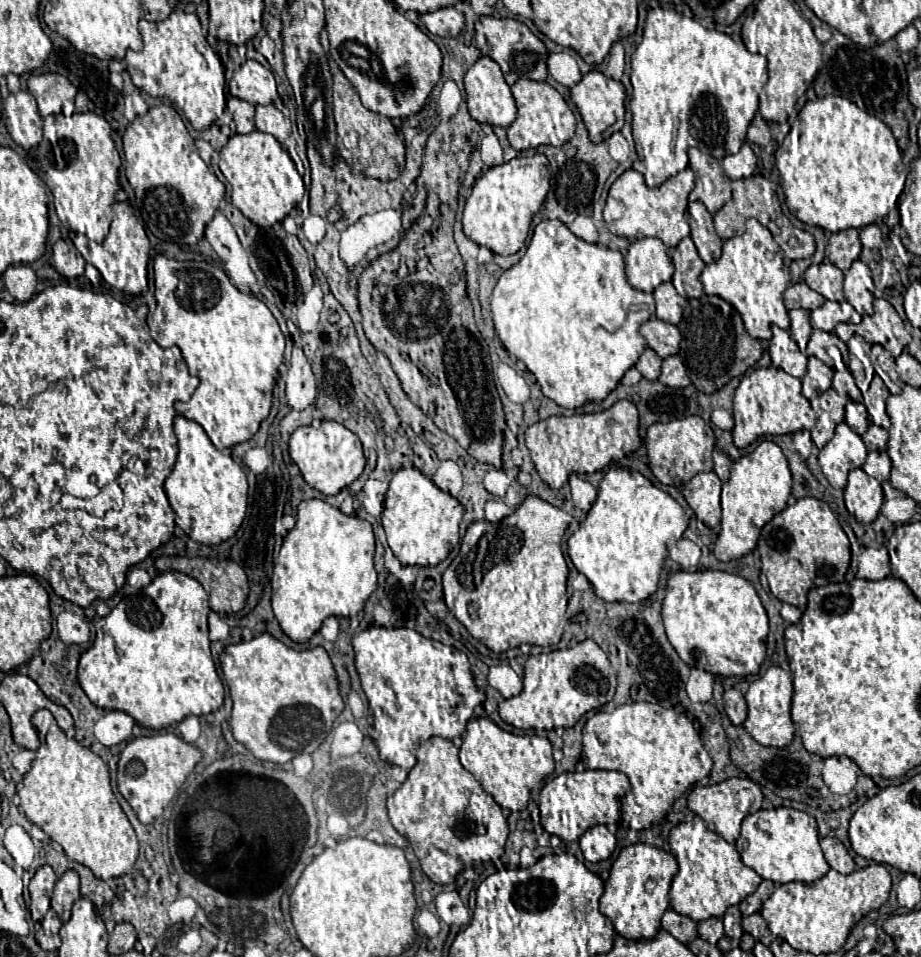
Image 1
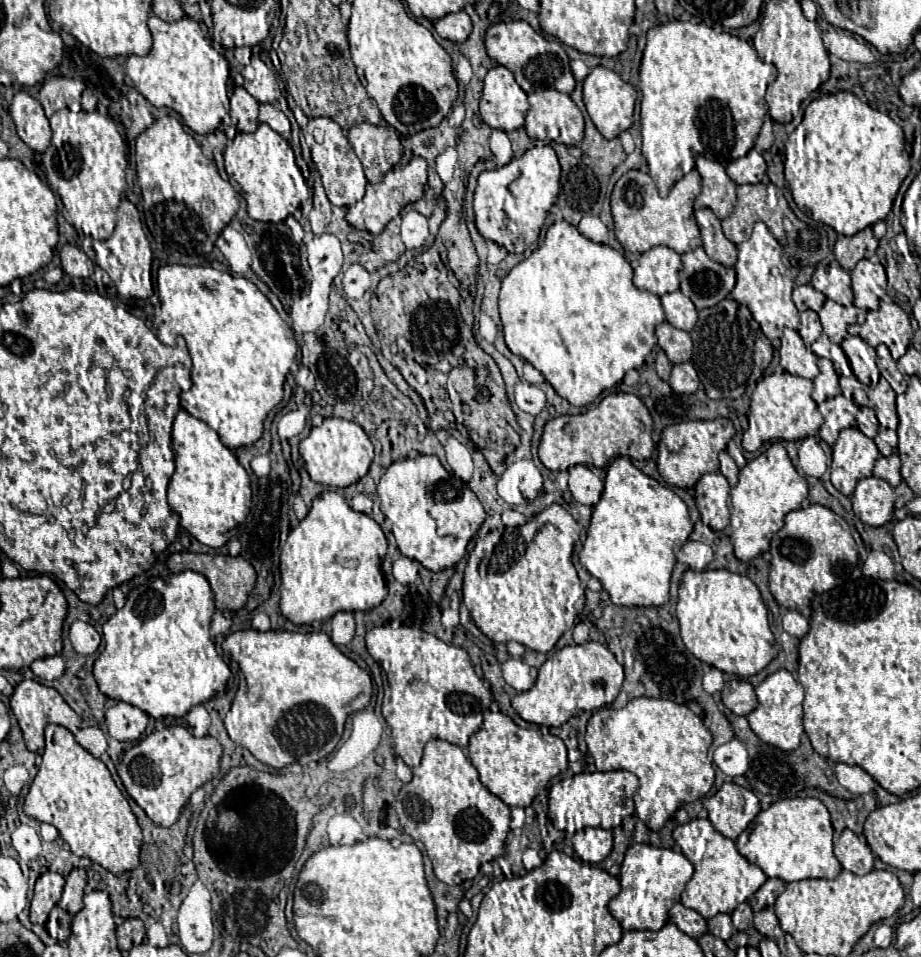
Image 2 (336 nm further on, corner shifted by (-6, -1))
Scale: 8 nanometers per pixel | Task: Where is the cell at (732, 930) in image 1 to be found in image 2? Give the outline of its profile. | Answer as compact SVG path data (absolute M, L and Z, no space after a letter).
M747 902L739 904L735 908L735 912L731 914L731 918L733 918L733 926L737 930L747 930L753 926L753 912L751 912L751 906Z

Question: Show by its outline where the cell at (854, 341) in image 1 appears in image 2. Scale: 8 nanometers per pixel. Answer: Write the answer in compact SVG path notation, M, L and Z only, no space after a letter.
M847 336L841 343L841 348L850 362L855 365L877 365L875 348L867 344L859 336Z

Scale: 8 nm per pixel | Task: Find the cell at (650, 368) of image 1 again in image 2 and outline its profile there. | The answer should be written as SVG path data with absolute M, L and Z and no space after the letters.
M659 350L659 352L657 352L657 358L655 358L655 370L657 370L657 374L659 374L659 378L661 378L661 380L669 380L671 366L673 366L673 364L667 360L665 352L663 352L663 350Z

